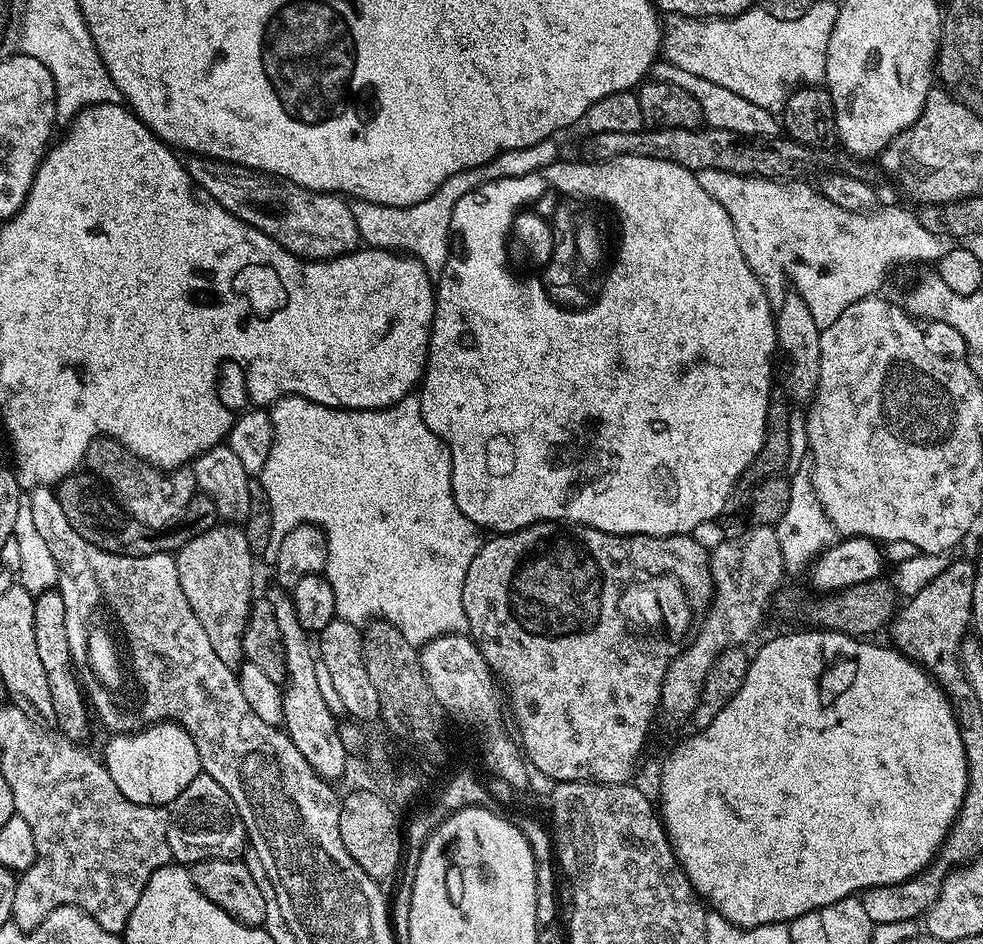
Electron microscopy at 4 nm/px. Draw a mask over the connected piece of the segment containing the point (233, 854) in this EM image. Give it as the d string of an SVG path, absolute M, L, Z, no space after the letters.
M203 774L194 778L182 794L172 801L167 809L168 814L168 845L172 851L172 860L181 866L197 864L199 860L235 860L241 855L240 851L246 848L246 833L244 823L234 806L234 798L214 782L214 778Z

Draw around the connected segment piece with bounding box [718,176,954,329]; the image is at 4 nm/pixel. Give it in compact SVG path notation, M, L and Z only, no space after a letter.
M734 176L727 182L729 189L722 189L718 196L734 222L741 245L764 244L762 275L776 284L780 284L780 276L788 276L789 285L804 299L806 306L810 306L820 329L830 326L830 322L838 322L842 310L850 310L854 302L877 295L895 264L912 264L915 260L938 262L954 246L949 237L930 234L915 211L881 207L875 214L851 212L836 206L819 187L811 188L808 182L800 180L781 182Z

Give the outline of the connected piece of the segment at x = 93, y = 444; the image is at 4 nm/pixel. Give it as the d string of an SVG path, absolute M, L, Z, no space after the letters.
M97 436L90 442L84 455L87 471L100 479L100 483L110 493L121 509L124 508L148 530L168 530L180 523L190 498L198 489L191 467L155 468L140 460L130 450L126 450L117 440L109 436Z

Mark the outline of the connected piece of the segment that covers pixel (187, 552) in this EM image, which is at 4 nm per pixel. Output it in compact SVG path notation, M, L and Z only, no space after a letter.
M217 522L206 534L198 534L190 538L182 547L175 549L178 566L178 582L182 582L182 594L186 594L186 602L190 602L190 610L194 610L194 618L202 622L202 630L206 630L206 638L210 638L210 646L214 646L214 654L226 662L226 666L235 669L244 660L242 638L244 627L248 621L248 612L252 609L254 593L252 593L252 563L254 557L246 542L243 527L236 522Z

